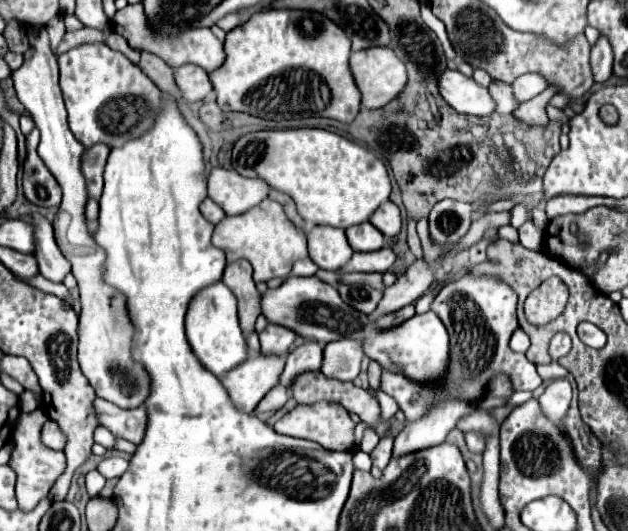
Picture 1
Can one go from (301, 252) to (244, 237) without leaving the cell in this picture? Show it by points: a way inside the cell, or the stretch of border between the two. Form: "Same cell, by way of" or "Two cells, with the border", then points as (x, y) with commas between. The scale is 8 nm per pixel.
Same cell, by way of (272, 236)

